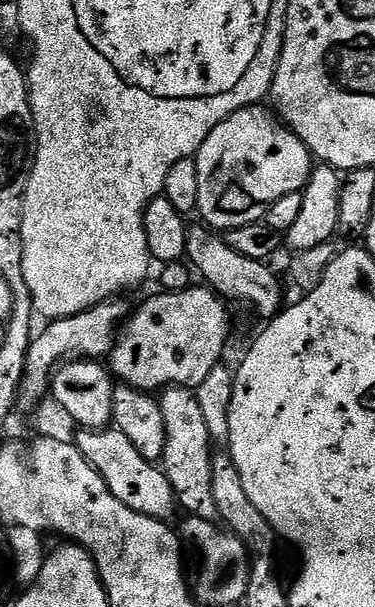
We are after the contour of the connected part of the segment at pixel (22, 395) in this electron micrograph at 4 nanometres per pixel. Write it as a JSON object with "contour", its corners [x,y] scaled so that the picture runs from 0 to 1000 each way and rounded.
{"contour":[[[291,494],[184,524],[131,529],[117,545],[99,549],[77,567],[72,611],[51,641],[48,662],[59,671],[96,672],[131,647],[139,618],[173,593],[200,586],[213,593],[256,593],[296,575],[304,542],[344,522],[347,504],[323,494]]]}

